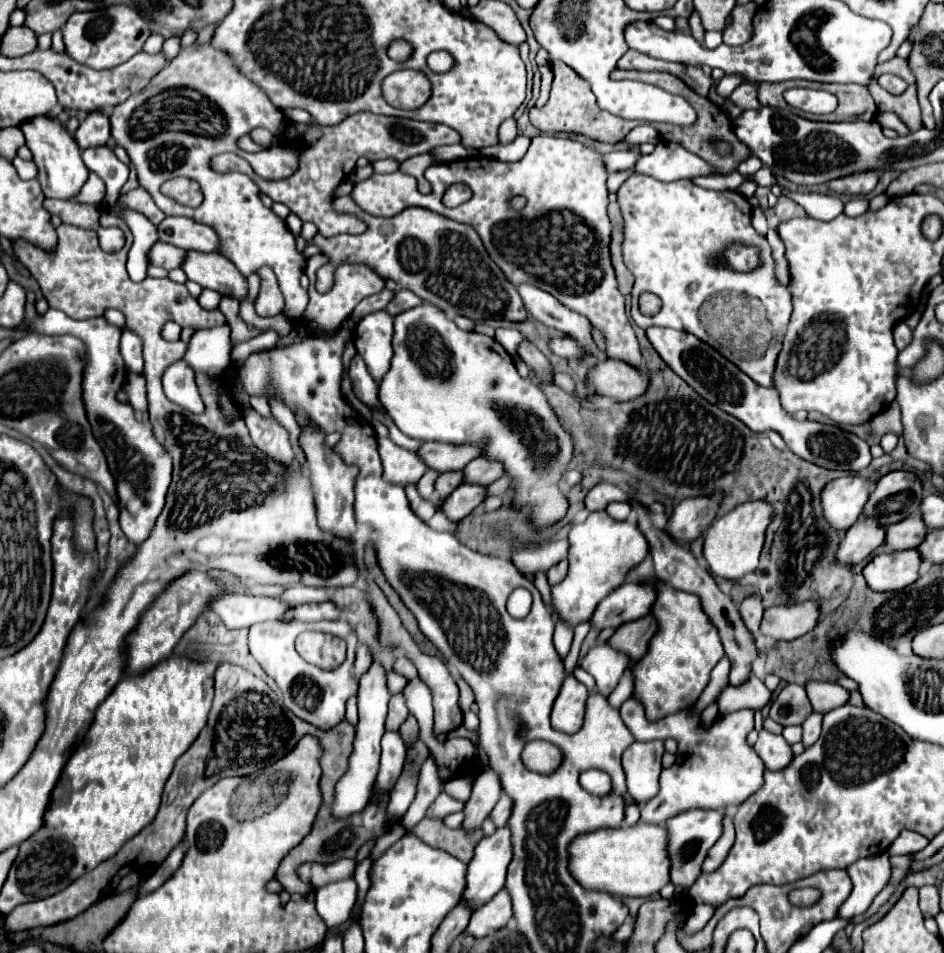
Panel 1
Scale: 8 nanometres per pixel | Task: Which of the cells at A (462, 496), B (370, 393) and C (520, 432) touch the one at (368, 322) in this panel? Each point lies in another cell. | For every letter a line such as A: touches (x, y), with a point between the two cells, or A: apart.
A: apart
B: touches (367, 367)
C: touches (392, 350)

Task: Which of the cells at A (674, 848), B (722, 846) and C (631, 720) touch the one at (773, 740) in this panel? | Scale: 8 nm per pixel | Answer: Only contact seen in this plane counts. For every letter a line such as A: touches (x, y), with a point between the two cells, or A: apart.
A: apart
B: apart
C: touches (759, 756)

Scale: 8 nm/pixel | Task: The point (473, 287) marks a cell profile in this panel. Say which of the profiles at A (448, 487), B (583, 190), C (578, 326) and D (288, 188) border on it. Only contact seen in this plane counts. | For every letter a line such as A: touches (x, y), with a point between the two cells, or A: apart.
A: apart
B: touches (445, 217)
C: touches (521, 300)
D: touches (345, 233)

